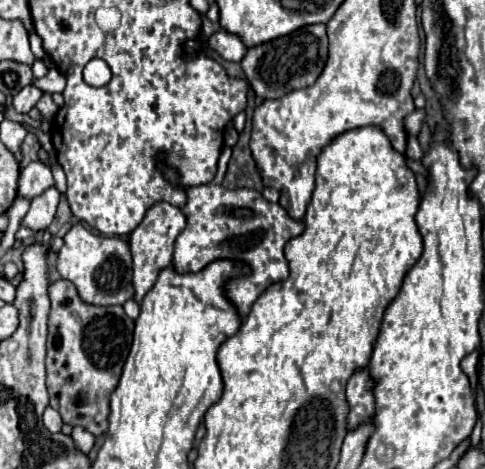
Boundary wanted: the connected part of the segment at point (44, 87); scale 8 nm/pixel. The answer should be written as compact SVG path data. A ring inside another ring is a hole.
M52 68L52 70L46 74L46 78L34 78L32 84L34 84L36 88L40 88L42 92L54 94L54 92L62 92L62 90L64 90L66 78L60 74L58 68Z

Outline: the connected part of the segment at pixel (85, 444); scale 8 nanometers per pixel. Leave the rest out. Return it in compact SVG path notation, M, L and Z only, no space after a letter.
M76 426L74 430L72 430L72 438L76 440L76 444L78 444L78 448L82 450L82 452L90 452L90 448L94 446L94 442L96 442L96 436L94 434L90 434L86 428L82 428L82 426Z

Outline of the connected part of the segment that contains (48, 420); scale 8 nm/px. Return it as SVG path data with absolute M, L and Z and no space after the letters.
M46 408L44 412L44 426L50 430L50 432L58 432L62 428L62 418L60 414L54 410L54 408Z

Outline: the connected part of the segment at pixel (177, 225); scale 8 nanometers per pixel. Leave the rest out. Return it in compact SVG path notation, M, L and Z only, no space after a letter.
M156 202L146 210L144 220L130 232L130 248L132 248L132 258L134 258L134 288L136 288L134 300L136 302L140 302L144 294L152 288L152 284L158 278L158 272L166 268L168 264L172 264L174 242L178 234L184 230L184 226L186 226L186 216L178 206L172 206L168 202Z

